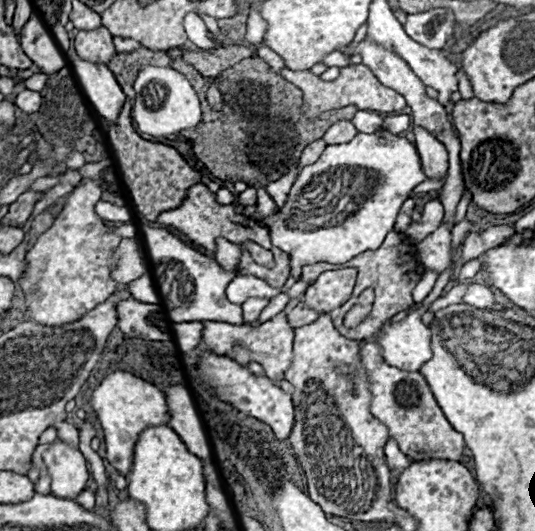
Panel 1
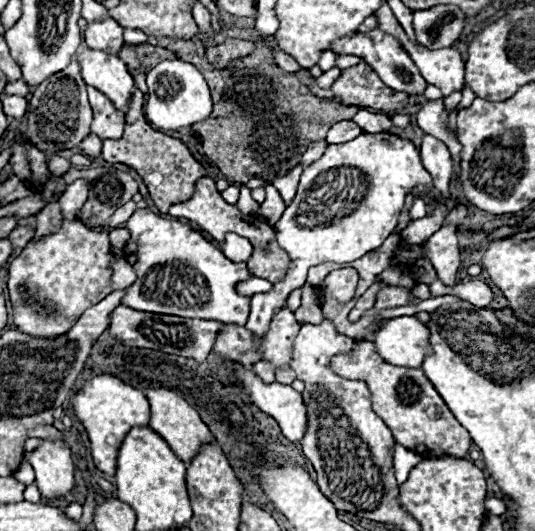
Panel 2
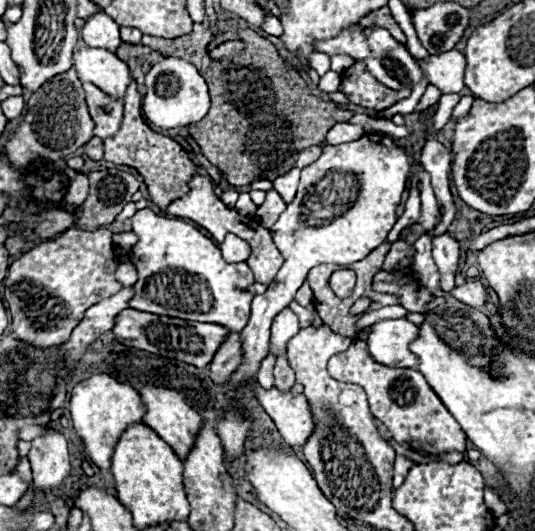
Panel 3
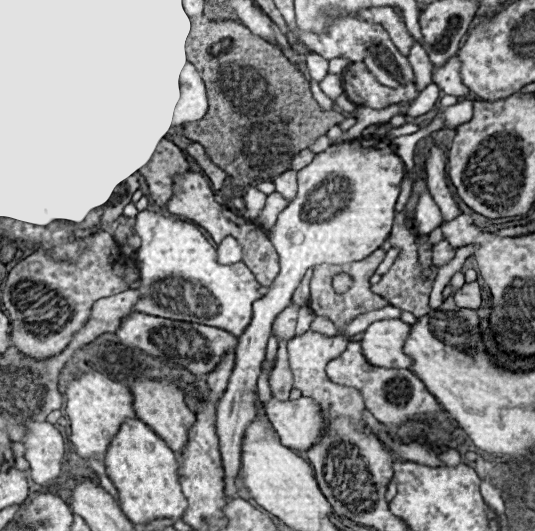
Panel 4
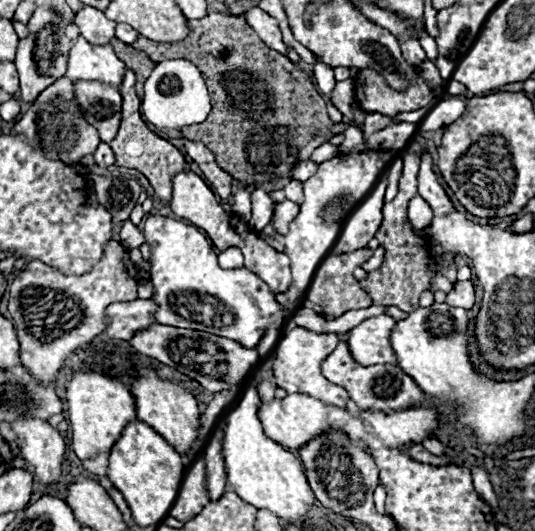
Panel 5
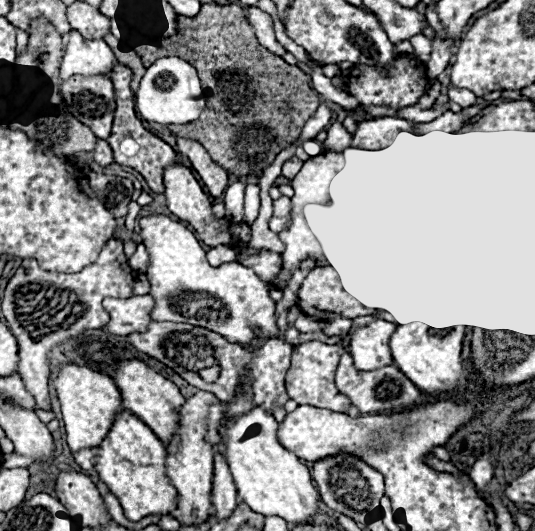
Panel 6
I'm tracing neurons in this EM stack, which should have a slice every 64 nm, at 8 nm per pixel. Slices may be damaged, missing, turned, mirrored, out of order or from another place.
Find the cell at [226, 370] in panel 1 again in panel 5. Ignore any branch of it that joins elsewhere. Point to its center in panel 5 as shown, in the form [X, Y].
[442, 523]

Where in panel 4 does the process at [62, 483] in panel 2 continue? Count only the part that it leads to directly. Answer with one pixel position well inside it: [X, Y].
[45, 449]

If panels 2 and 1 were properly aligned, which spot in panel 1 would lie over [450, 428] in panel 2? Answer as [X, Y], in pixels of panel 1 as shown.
[442, 432]

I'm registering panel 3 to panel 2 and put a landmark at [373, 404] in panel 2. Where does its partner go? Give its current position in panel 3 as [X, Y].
[373, 404]

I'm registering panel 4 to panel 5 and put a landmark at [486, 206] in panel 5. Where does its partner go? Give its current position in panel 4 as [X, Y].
[492, 210]

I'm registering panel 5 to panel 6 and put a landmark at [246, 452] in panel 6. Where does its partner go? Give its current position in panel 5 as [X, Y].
[234, 444]

